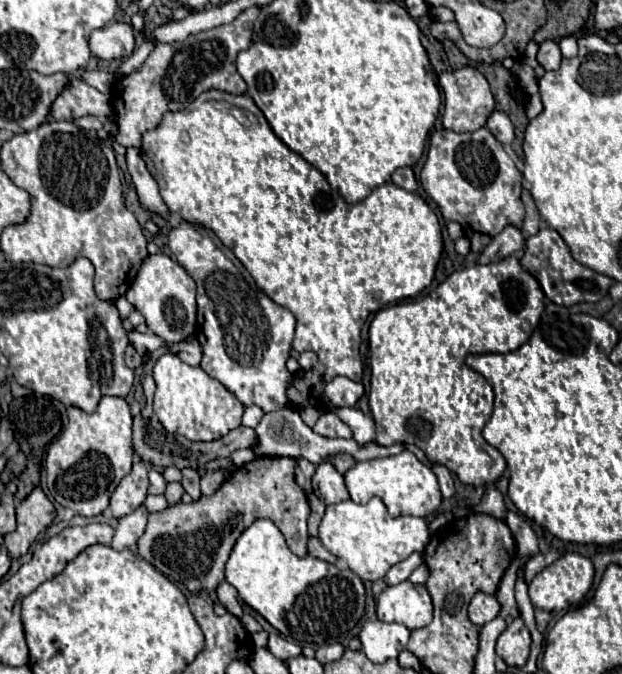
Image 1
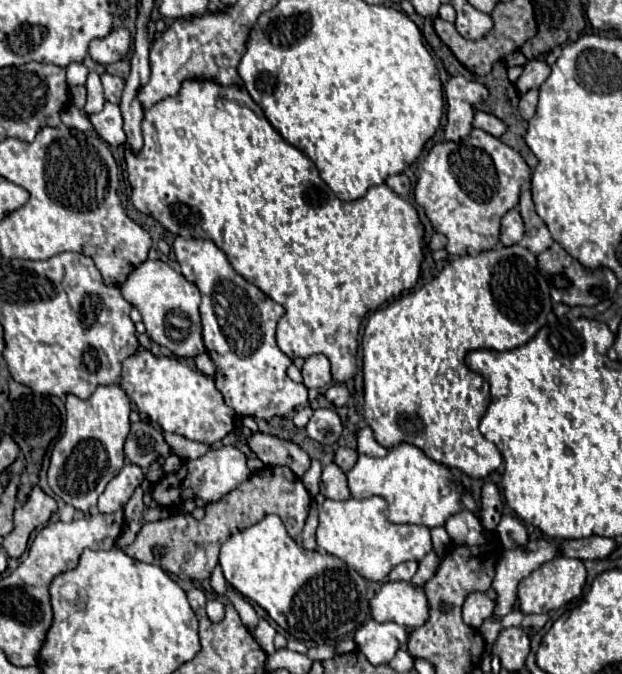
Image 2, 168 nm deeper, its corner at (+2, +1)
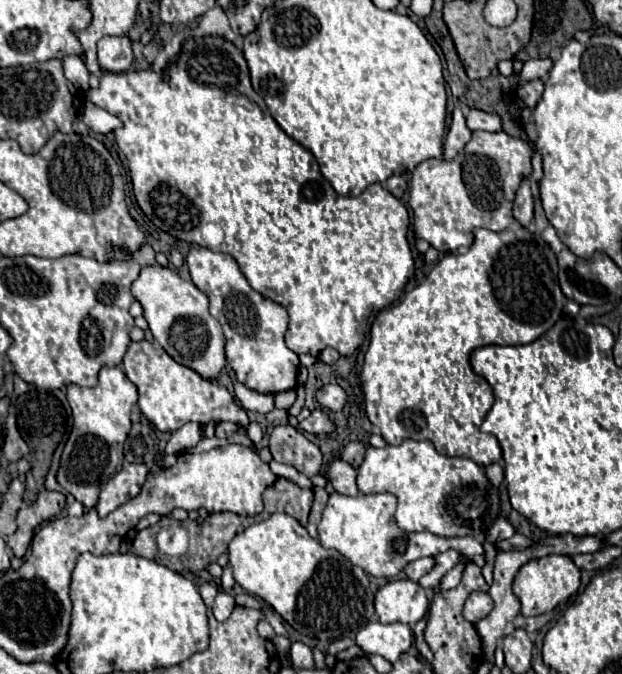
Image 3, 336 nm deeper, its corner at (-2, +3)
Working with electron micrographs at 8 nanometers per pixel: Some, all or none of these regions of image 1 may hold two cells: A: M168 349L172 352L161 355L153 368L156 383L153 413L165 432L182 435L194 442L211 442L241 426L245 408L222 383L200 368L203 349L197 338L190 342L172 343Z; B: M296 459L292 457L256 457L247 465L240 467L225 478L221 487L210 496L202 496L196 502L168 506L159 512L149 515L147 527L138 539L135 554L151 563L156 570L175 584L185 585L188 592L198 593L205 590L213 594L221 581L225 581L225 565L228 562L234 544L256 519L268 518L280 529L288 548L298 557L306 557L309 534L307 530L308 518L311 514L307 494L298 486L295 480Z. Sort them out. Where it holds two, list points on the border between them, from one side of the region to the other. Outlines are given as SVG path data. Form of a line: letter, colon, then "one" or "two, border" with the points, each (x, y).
A: two, border (170, 352), (173, 352), (187, 364), (199, 366)
B: one

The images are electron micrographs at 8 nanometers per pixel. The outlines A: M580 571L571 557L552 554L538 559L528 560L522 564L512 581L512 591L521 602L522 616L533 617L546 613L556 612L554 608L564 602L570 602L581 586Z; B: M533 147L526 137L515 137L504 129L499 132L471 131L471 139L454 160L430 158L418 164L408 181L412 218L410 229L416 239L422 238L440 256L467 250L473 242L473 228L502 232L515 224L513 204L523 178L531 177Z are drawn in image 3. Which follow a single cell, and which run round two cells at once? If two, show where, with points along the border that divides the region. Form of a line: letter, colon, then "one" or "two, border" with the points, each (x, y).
A: one
B: one

